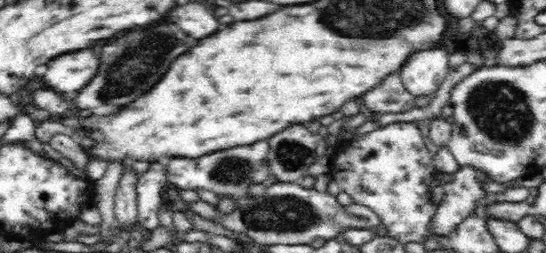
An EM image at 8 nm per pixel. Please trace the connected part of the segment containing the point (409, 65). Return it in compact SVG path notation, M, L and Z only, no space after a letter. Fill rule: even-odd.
M443 44L409 54L398 72L405 88L418 97L436 92L449 74L449 56Z

